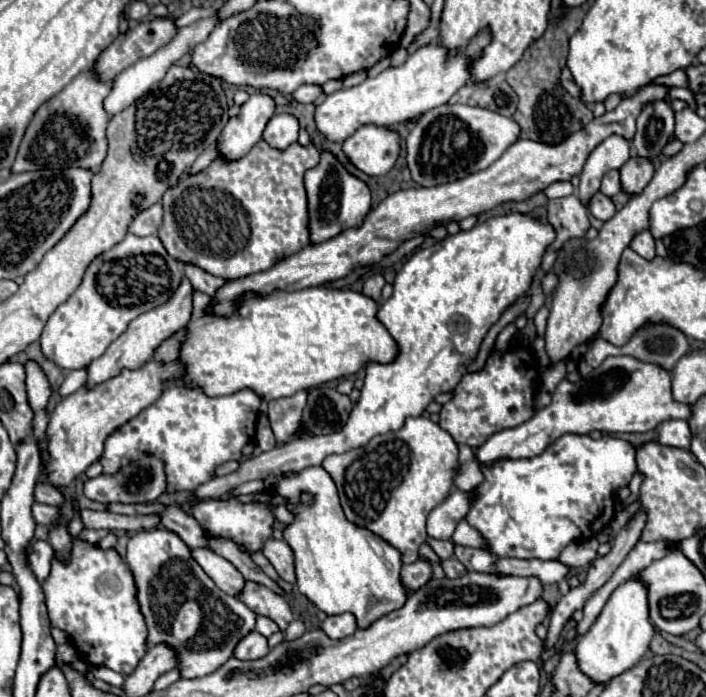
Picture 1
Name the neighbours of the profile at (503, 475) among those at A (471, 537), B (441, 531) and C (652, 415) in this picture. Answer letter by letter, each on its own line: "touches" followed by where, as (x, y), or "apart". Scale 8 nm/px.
A: touches (477, 531)
B: touches (468, 505)
C: touches (538, 453)

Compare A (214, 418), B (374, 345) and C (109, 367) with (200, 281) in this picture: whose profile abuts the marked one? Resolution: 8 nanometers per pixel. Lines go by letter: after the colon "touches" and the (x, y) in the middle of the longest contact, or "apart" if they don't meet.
A: apart
B: touches (203, 292)
C: touches (189, 283)

